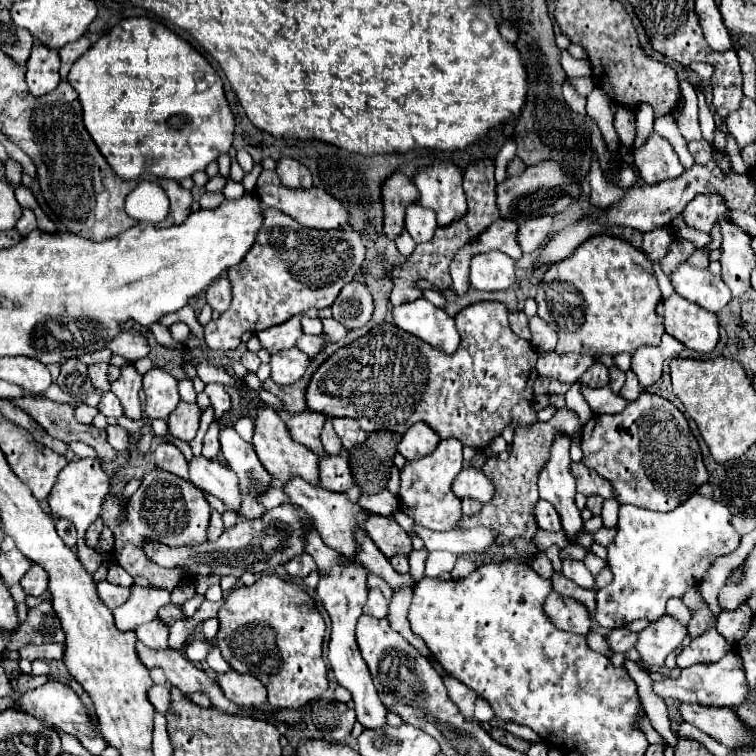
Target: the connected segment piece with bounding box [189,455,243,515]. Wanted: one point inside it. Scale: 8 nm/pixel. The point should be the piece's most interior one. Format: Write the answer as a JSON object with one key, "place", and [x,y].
{"place":[211,476]}

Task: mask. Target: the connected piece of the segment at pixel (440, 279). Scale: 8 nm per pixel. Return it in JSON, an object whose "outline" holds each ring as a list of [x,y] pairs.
{"outline":[[[479,161],[467,167],[465,177],[463,177],[463,187],[465,187],[465,195],[467,195],[467,203],[469,203],[469,211],[465,217],[453,221],[449,227],[441,227],[435,231],[433,239],[427,243],[419,243],[415,253],[411,257],[407,257],[407,263],[401,267],[393,269],[393,291],[389,301],[393,305],[403,305],[403,303],[411,303],[415,299],[421,297],[421,289],[415,287],[415,283],[419,279],[427,279],[431,283],[435,283],[441,289],[451,289],[451,275],[449,275],[449,263],[455,255],[457,249],[465,247],[467,243],[471,243],[475,237],[479,237],[493,221],[499,219],[499,209],[495,203],[495,177],[493,177],[493,161]]]}

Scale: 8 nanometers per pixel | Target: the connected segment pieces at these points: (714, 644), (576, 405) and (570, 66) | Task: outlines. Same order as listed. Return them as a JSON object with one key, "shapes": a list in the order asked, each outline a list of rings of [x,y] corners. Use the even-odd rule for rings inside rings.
{"shapes":[[[[716,628],[709,629],[701,637],[693,639],[689,647],[683,649],[683,653],[677,657],[677,667],[685,669],[697,663],[714,663],[722,659],[732,646],[719,635]]],[[[576,382],[572,385],[571,389],[569,389],[569,393],[565,395],[567,399],[567,407],[571,409],[571,411],[575,411],[577,415],[579,415],[579,419],[581,419],[581,423],[585,425],[589,419],[591,419],[591,407],[589,407],[589,403],[585,401],[584,397],[581,394],[580,383]]],[[[567,49],[561,51],[561,67],[563,67],[563,71],[567,73],[569,79],[589,77],[589,75],[591,75],[591,63],[589,63],[587,59],[583,59],[583,61],[573,59],[573,57],[567,53]]]]}

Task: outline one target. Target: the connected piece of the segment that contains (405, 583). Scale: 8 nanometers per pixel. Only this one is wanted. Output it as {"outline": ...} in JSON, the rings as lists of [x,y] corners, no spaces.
{"outline":[[[357,531],[357,539],[361,543],[361,551],[357,555],[357,561],[363,563],[369,571],[383,577],[393,589],[399,587],[413,587],[413,579],[409,575],[399,575],[391,565],[389,559],[375,547],[375,543],[367,537],[365,531]]]}

